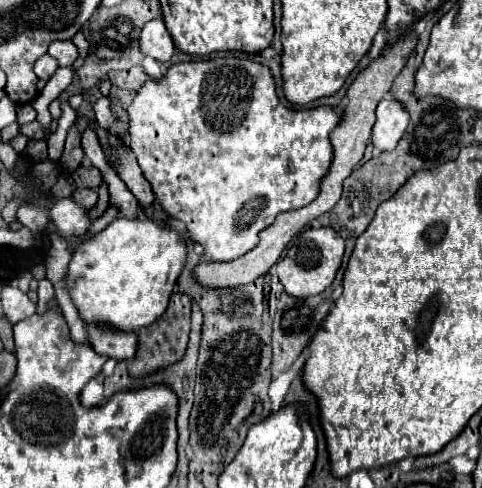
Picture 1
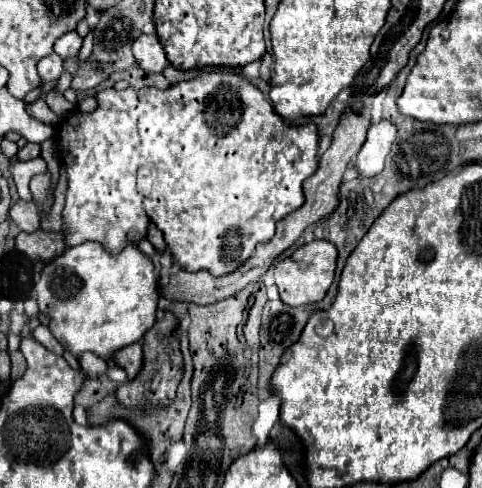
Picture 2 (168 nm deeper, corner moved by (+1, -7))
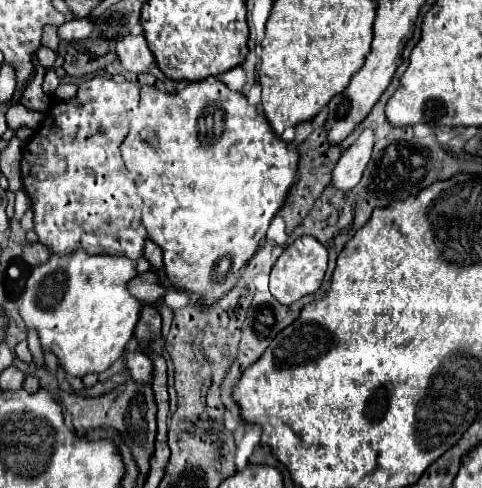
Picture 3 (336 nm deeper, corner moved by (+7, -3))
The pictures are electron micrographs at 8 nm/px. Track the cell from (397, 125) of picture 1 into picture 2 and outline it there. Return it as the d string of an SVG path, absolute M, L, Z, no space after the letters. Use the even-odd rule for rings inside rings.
M380 120L378 124L370 126L368 138L362 150L356 156L356 168L360 176L376 176L384 168L384 160L394 144L394 136L398 128L390 120Z

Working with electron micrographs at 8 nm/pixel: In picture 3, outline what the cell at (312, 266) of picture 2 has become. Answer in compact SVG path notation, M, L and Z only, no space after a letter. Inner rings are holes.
M300 236L288 248L284 248L282 256L276 260L270 272L270 292L280 304L292 304L306 294L312 294L320 288L324 272L328 264L326 248L314 236Z

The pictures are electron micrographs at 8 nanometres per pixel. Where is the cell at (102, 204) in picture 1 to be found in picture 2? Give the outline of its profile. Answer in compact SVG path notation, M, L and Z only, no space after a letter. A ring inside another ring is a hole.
M36 230L32 234L20 232L16 236L16 250L24 252L30 258L38 258L42 262L52 260L54 256L62 254L66 248L64 232L52 232L52 230Z

